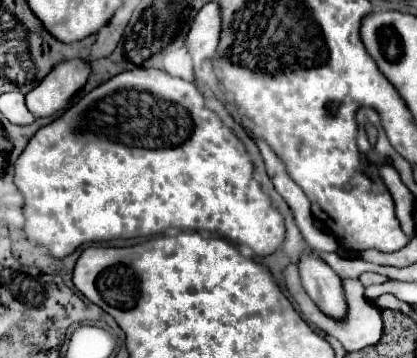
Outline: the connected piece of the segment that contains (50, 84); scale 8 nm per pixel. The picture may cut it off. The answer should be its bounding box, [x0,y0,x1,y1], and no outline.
[26,61,88,117]

